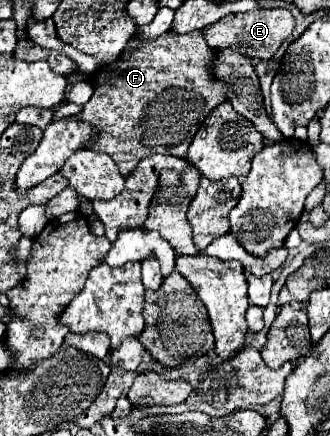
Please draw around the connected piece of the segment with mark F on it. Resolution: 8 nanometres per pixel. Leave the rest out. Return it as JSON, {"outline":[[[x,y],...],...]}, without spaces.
{"outline":[[[168,31],[152,41],[140,43],[134,43],[134,39],[130,39],[118,61],[114,61],[112,65],[104,65],[90,75],[94,93],[82,107],[82,111],[78,115],[70,115],[70,119],[80,119],[96,129],[94,139],[90,139],[86,147],[108,153],[118,165],[122,177],[128,177],[142,159],[156,153],[186,157],[186,149],[208,113],[228,99],[228,83],[216,79],[214,75],[216,57],[218,53],[206,45],[200,31],[190,31],[184,35]]]}

